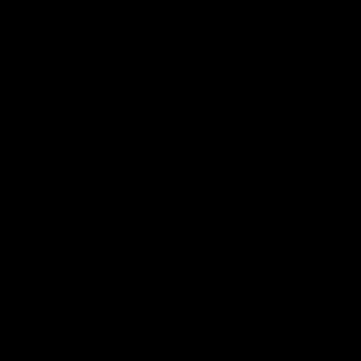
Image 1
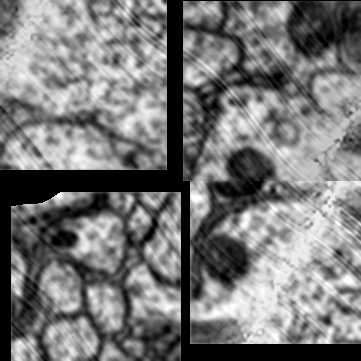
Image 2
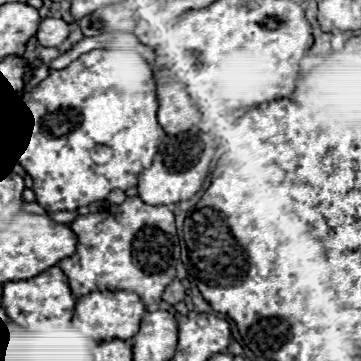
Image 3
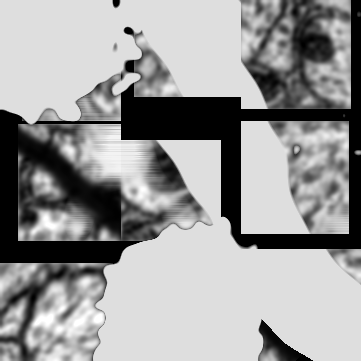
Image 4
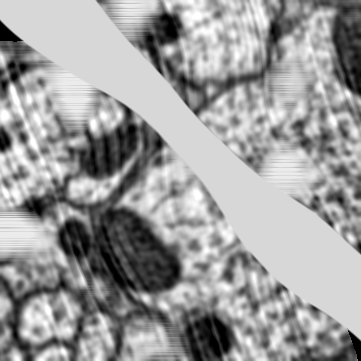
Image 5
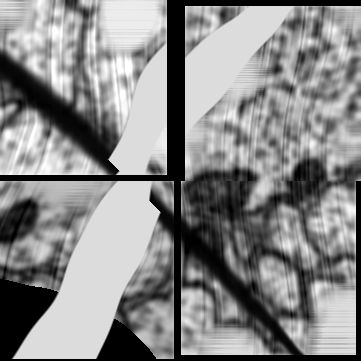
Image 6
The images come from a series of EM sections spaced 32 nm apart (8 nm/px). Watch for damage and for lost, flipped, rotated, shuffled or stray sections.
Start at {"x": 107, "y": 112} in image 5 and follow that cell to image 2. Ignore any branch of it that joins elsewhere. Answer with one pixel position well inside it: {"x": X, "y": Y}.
{"x": 347, "y": 165}

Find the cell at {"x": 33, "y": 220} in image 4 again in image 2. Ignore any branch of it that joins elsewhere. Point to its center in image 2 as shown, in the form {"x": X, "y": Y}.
{"x": 95, "y": 238}

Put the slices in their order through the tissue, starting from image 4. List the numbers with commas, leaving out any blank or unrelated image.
4, 2, 3, 6, 5

